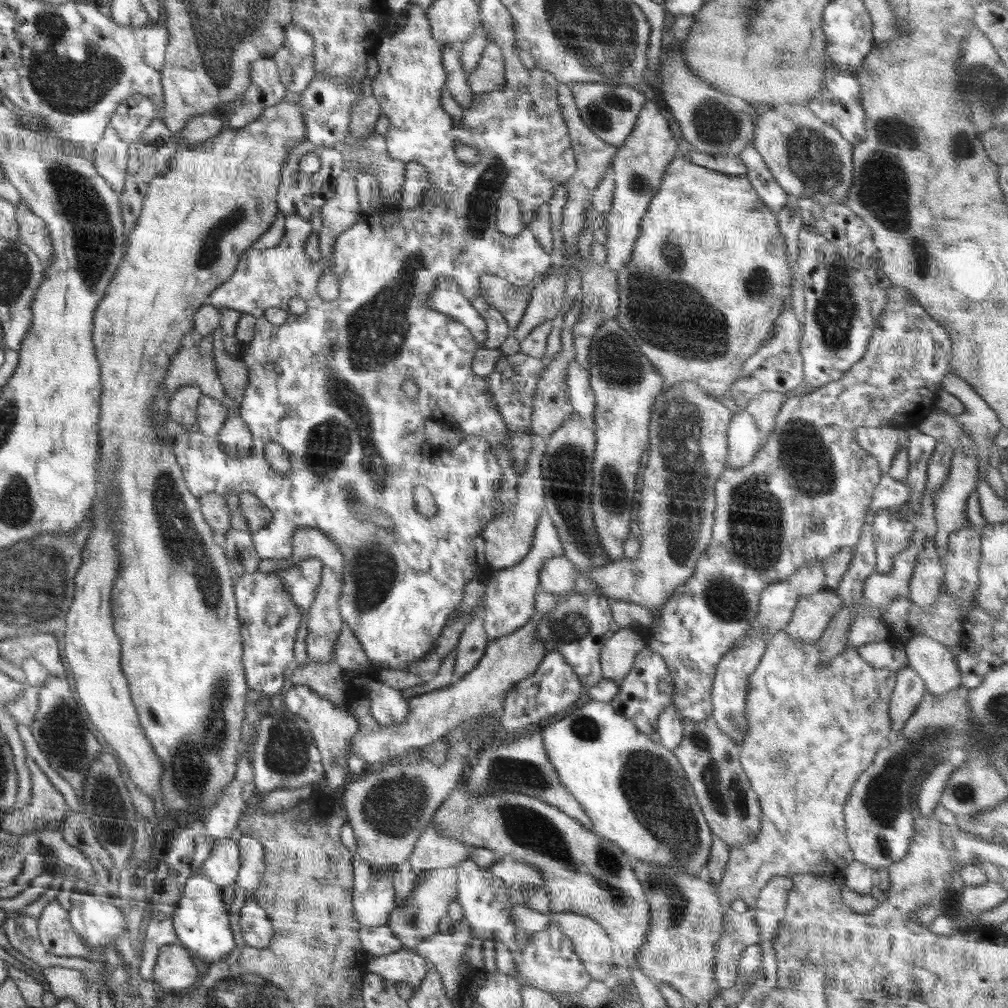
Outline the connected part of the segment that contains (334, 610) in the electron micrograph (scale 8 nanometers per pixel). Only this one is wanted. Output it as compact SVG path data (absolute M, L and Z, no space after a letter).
M303 528L293 534L291 540L293 546L292 554L287 559L262 559L258 566L258 571L270 573L276 570L288 570L290 566L302 564L304 560L310 558L318 558L324 569L321 572L321 581L309 612L300 621L295 643L292 660L300 663L308 663L308 660L315 663L325 663L326 661L336 660L339 657L335 652L334 645L336 644L340 628L342 628L342 617L339 613L340 595L342 588L342 574L344 572L344 555L337 547L336 541L332 540L325 532L313 528Z

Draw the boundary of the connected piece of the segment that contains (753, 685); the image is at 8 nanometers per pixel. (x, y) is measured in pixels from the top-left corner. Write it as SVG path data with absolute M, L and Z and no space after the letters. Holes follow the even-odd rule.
M860 618L859 625L857 630L849 630L849 647L829 660L825 667L821 667L818 640L814 644L801 643L789 637L784 630L776 631L765 646L758 666L748 677L749 687L745 698L748 726L741 742L739 761L749 778L751 789L758 794L762 810L761 827L751 843L729 850L729 859L717 888L724 912L724 927L720 941L716 944L714 978L721 989L734 987L738 978L736 970L744 950L760 942L756 901L761 888L771 878L804 873L837 874L855 861L845 833L843 804L860 774L872 764L876 751L885 747L892 737L888 702L896 684L893 670L874 668L859 655L859 649L874 642L891 639L897 642L896 638L891 638L881 618ZM734 900L745 902L748 910L739 914L730 909Z

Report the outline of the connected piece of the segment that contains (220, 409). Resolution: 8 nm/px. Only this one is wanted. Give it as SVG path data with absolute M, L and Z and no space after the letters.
M202 394L197 406L195 428L206 437L217 437L222 425L228 418L227 412L228 409L222 402Z

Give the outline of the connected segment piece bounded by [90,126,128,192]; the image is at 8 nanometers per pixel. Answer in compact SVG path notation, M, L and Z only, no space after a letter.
M108 126L108 132L104 133L104 144L106 146L96 146L96 152L91 152L91 159L100 164L100 176L108 181L108 184L120 192L125 185L125 176L128 162L128 146L118 144L118 136L112 126Z

